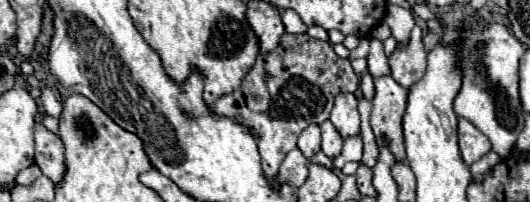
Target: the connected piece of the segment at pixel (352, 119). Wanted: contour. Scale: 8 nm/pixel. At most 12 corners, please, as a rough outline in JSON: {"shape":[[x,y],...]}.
{"shape":[[339,94],[329,120],[343,138],[359,134],[357,98]]}

